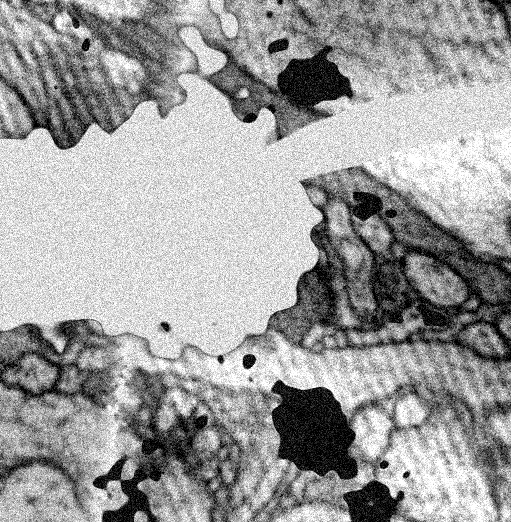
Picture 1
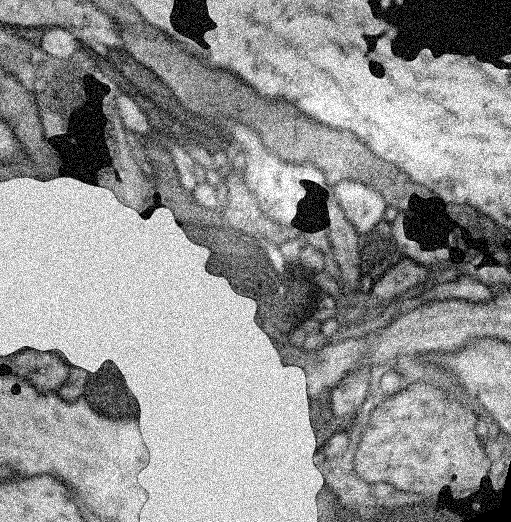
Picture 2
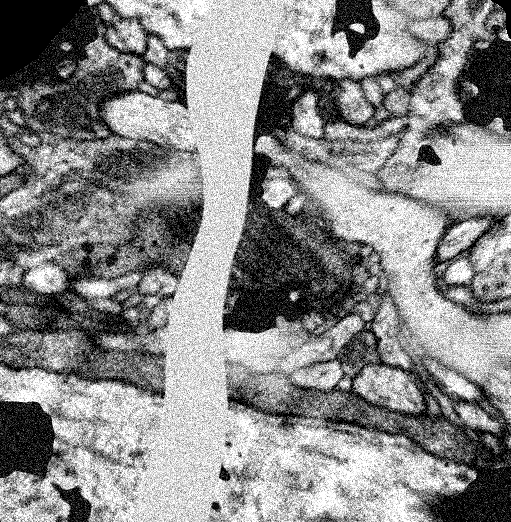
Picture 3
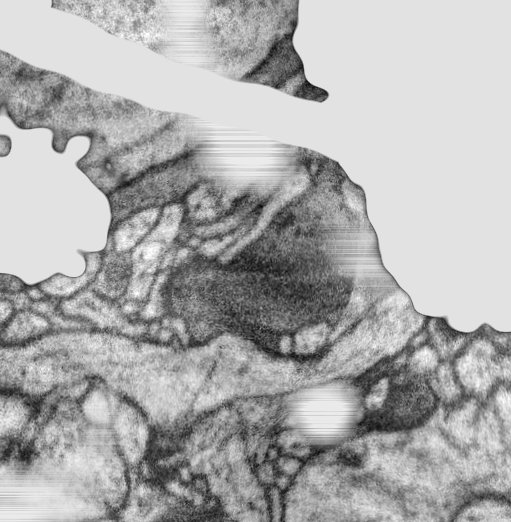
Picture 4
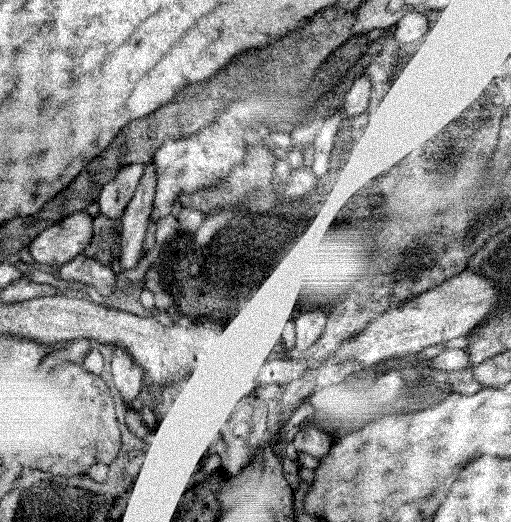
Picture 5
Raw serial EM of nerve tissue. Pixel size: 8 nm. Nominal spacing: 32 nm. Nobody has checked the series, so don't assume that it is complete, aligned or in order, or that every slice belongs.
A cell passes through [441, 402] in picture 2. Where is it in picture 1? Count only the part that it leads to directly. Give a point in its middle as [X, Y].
[439, 477]

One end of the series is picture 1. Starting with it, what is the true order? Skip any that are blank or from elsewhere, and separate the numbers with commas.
1, 4, 3, 5, 2

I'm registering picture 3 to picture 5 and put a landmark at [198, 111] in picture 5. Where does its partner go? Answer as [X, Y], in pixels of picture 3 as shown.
[157, 367]

